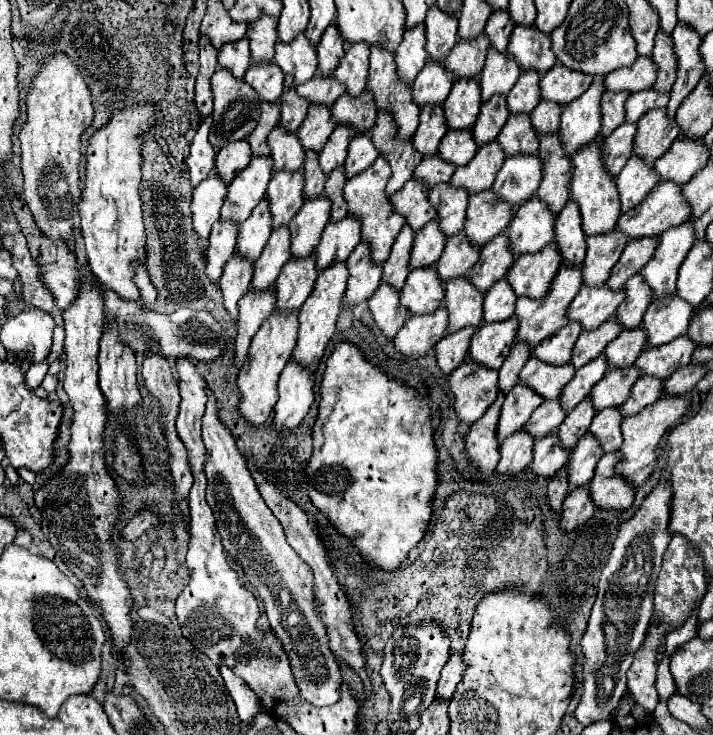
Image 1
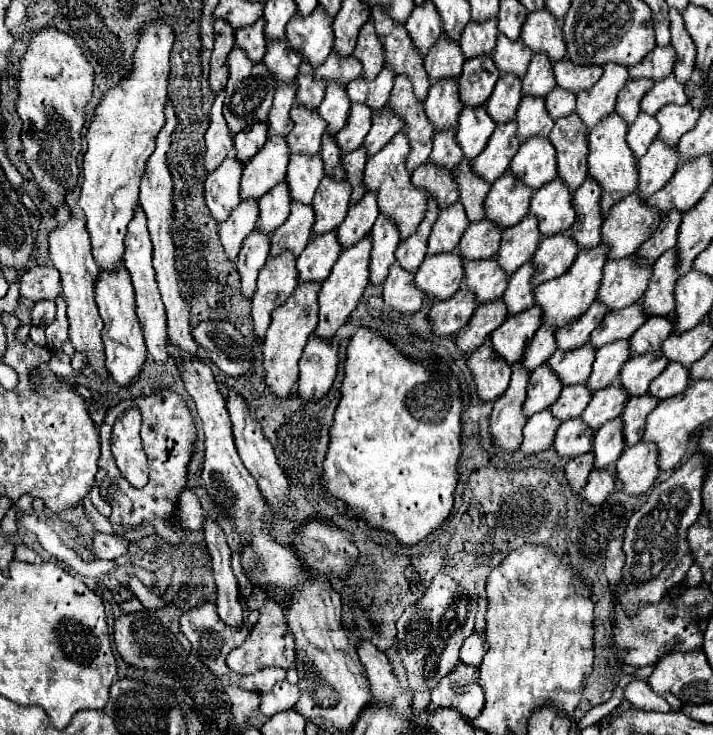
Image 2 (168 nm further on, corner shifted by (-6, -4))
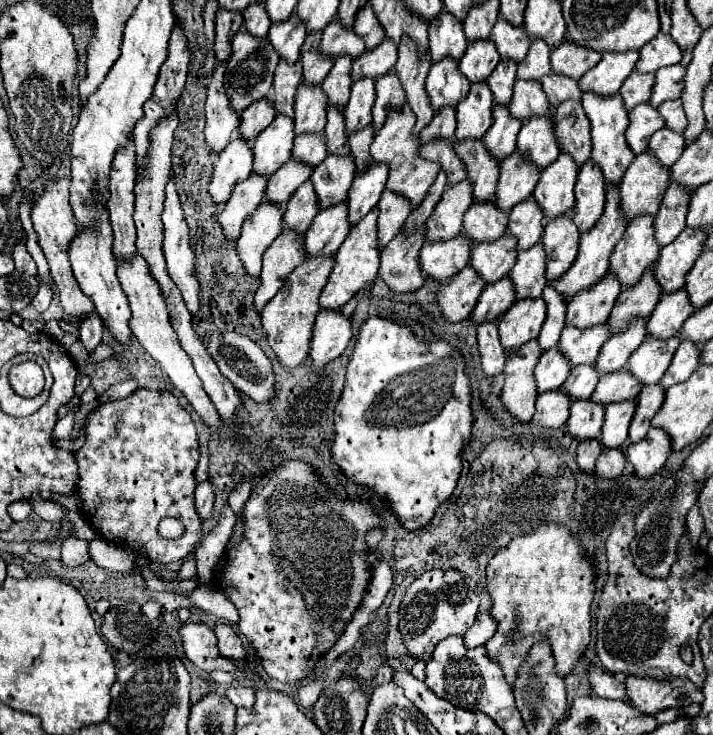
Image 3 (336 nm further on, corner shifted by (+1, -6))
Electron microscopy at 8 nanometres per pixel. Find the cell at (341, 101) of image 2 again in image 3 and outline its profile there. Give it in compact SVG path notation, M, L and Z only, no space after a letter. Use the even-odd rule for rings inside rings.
M348 54L334 60L332 70L328 72L326 80L322 82L322 88L328 94L328 104L340 106L340 108L346 106L346 102L350 98L350 88L352 88L350 66L352 66L352 58Z

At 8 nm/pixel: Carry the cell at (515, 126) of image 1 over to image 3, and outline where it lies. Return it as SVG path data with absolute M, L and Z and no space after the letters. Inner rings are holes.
M516 80L514 96L512 96L508 108L514 116L518 116L520 120L526 120L526 118L532 118L534 114L538 114L538 116L548 114L550 102L548 102L546 92L542 90L540 82Z

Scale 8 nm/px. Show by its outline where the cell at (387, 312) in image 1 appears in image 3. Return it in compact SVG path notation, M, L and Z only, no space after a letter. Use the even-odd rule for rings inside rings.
M418 226L418 230L412 234L406 234L406 230L402 230L382 250L378 276L386 280L394 292L412 292L424 284L418 260L424 238L426 226Z

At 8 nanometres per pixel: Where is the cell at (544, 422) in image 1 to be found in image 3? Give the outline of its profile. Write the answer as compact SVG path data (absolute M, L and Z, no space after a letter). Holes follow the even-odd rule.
M594 364L592 366L574 366L568 380L564 382L562 390L566 390L572 396L572 400L590 398L598 384L598 378L600 378L600 374Z

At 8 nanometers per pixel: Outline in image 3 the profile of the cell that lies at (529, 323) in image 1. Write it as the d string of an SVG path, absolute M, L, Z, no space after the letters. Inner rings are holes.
M608 186L608 198L606 198L606 208L604 214L600 216L600 220L596 222L596 226L584 234L580 234L580 248L578 248L578 256L574 260L574 264L570 266L570 270L566 274L560 276L560 280L554 280L554 288L558 288L566 298L572 298L578 290L588 290L590 286L594 286L598 280L602 280L602 276L606 276L608 268L610 268L610 254L614 250L614 246L618 244L618 240L622 238L626 230L626 218L620 210L620 194L618 194L618 186Z

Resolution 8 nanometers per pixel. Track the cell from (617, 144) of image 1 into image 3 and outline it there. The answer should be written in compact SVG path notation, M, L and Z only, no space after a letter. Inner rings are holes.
M648 102L636 106L630 112L630 126L626 130L626 140L634 154L642 154L648 148L650 136L664 128L664 118Z

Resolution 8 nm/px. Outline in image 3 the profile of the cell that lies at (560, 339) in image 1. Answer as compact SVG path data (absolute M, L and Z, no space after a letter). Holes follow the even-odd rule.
M608 272L590 290L582 290L570 298L566 324L572 324L576 328L590 328L594 324L606 322L620 290L622 284L612 272Z

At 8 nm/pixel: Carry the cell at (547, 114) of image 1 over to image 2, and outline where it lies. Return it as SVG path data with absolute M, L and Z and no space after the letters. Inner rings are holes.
M555 88L553 92L549 92L549 96L545 98L545 106L547 112L553 120L557 118L565 118L569 114L573 114L575 108L575 94L573 92L563 92L563 88Z

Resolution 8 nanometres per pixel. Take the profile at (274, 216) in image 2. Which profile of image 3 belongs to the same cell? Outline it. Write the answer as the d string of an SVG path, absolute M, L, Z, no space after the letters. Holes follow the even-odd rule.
M290 158L284 166L280 166L280 170L276 170L270 178L268 178L268 188L266 188L266 198L270 202L278 202L278 204L286 204L288 198L292 196L292 192L304 184L310 174L312 174L312 166L306 162L298 162L294 158Z

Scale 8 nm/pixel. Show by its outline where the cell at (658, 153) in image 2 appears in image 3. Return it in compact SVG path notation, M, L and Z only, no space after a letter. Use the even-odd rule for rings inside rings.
M662 128L658 130L652 138L650 138L650 152L658 156L658 160L664 164L664 166L670 166L674 164L682 150L684 150L686 142L684 142L684 136L678 134L678 132L672 132L670 128Z

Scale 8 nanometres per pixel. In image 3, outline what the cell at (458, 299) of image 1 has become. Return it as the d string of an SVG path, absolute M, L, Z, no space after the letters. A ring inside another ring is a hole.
M510 234L500 236L494 242L474 242L472 244L472 256L470 256L470 266L484 278L484 282L494 282L504 278L518 254L518 240Z

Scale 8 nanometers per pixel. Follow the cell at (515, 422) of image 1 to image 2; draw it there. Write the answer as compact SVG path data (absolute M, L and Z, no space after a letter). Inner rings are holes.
M545 364L541 368L535 368L527 384L527 400L523 404L523 414L529 418L541 410L547 410L559 394L561 384L557 384L557 376L553 376L553 372L545 368Z

